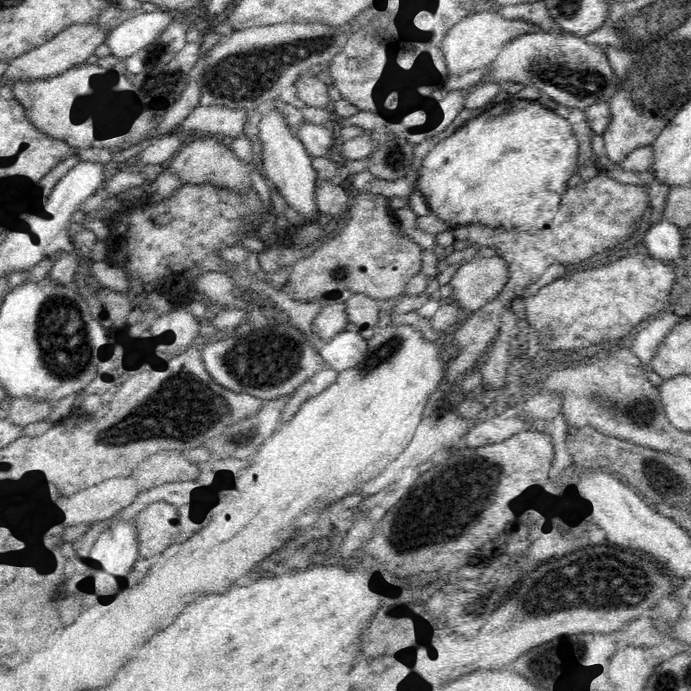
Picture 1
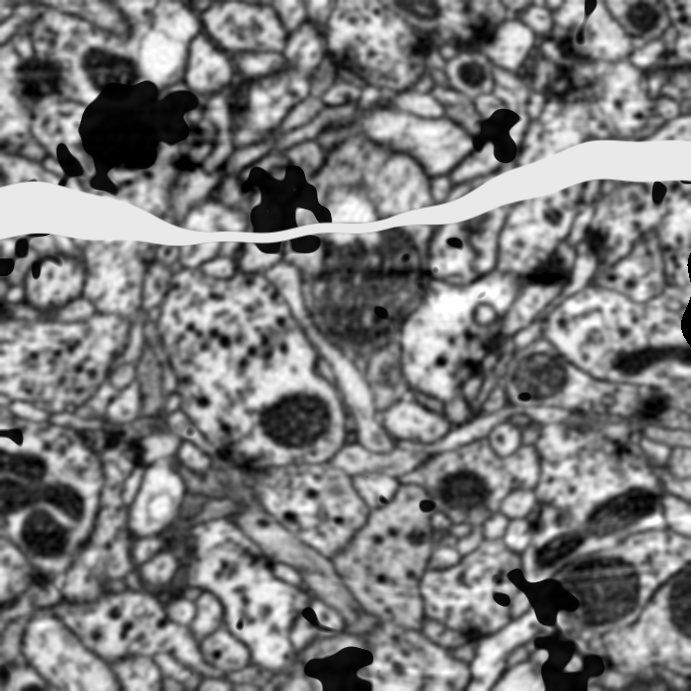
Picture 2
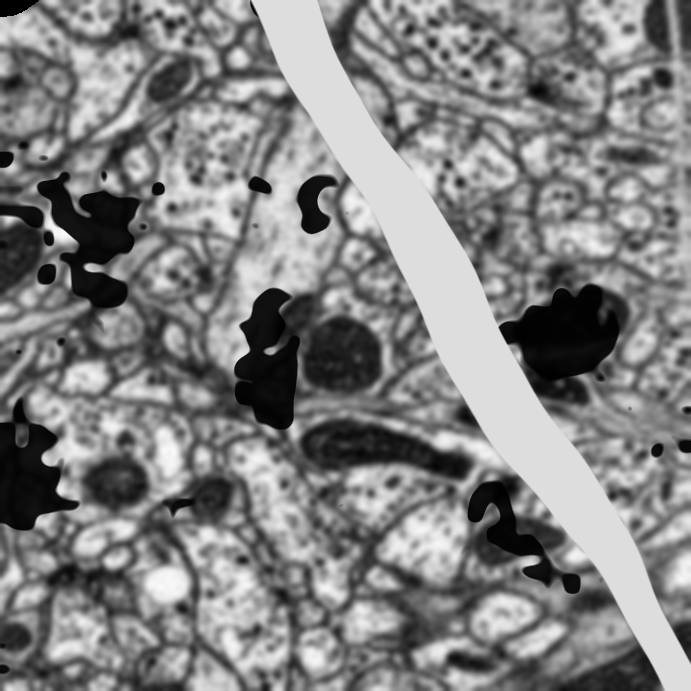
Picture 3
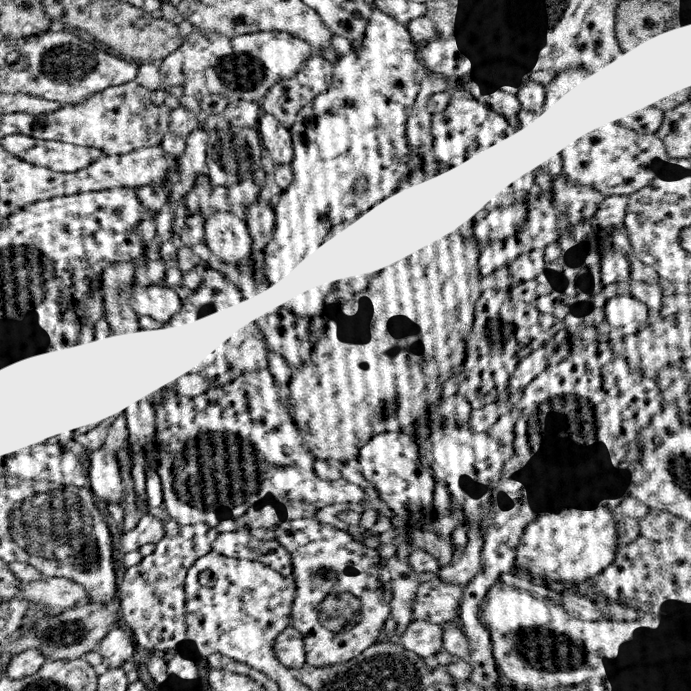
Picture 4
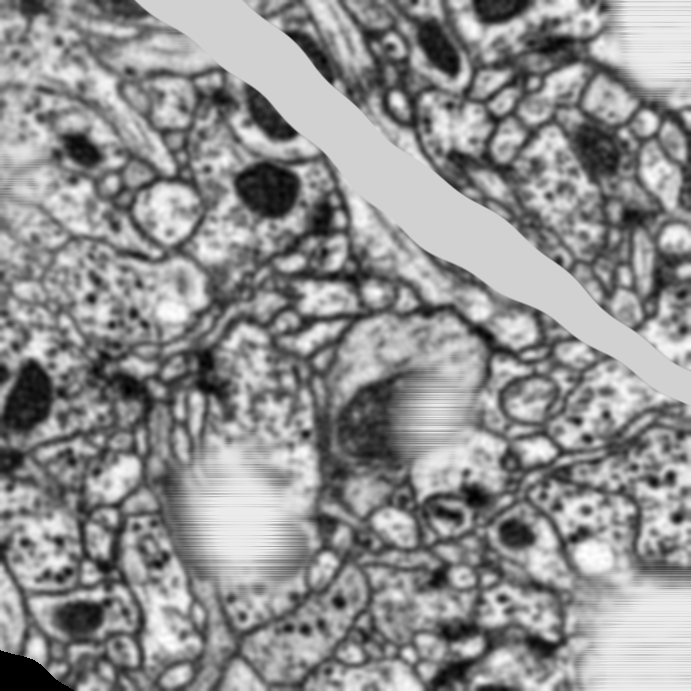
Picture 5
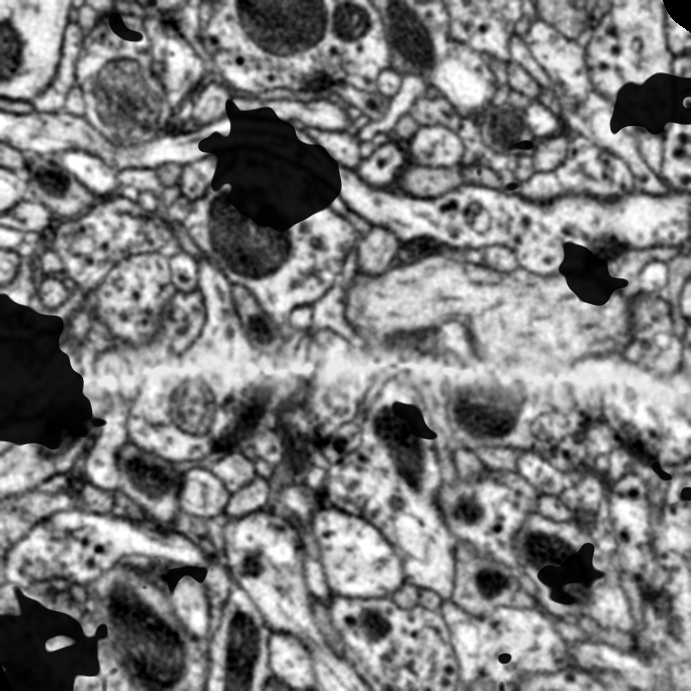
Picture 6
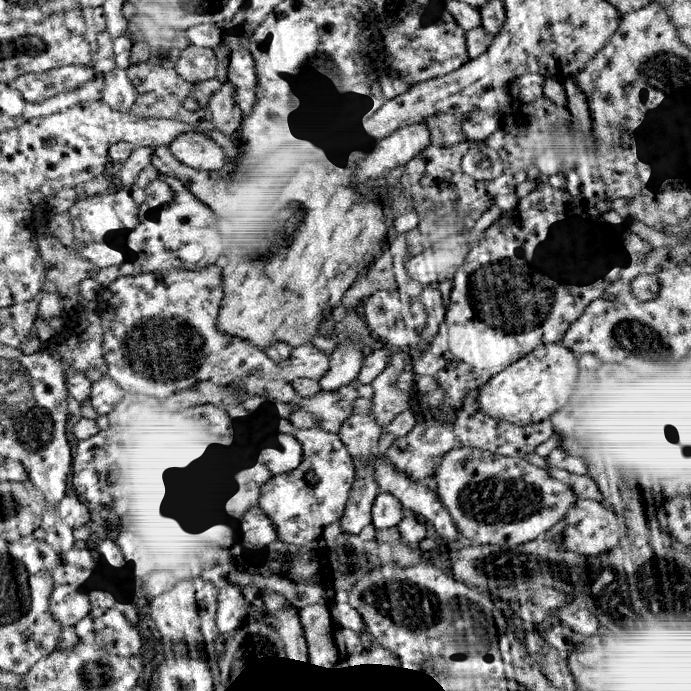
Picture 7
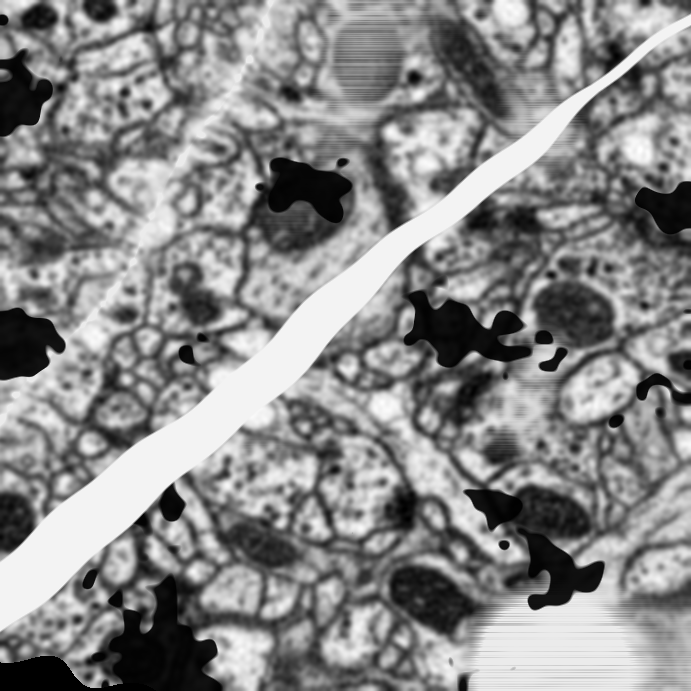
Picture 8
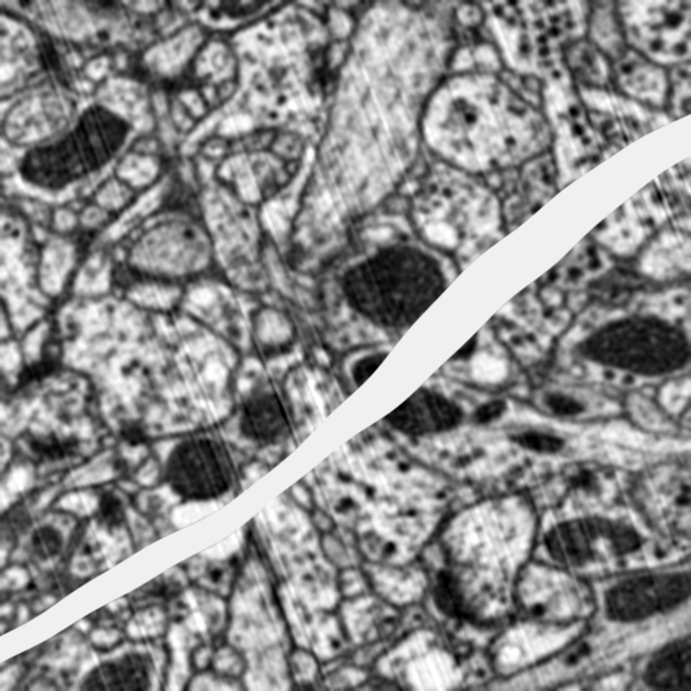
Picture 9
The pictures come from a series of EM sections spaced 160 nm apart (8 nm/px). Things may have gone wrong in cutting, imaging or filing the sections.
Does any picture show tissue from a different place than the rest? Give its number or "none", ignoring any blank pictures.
1

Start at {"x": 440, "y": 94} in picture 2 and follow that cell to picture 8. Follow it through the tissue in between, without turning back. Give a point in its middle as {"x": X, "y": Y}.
{"x": 202, "y": 351}

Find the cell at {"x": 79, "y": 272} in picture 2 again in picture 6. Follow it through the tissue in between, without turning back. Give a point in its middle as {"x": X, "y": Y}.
{"x": 357, "y": 560}

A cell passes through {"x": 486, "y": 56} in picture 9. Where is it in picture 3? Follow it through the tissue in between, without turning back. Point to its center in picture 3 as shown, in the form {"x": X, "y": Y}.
{"x": 407, "y": 114}

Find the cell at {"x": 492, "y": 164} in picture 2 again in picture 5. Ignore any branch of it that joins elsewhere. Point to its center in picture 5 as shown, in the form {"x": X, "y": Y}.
{"x": 576, "y": 353}

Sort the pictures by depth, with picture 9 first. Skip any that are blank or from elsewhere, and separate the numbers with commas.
9, 3, 6, 4, 7, 8, 5, 2

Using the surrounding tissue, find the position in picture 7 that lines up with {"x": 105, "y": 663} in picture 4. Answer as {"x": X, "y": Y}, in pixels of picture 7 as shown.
{"x": 55, "y": 535}

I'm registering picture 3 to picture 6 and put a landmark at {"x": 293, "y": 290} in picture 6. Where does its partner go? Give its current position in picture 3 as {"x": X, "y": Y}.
{"x": 183, "y": 464}

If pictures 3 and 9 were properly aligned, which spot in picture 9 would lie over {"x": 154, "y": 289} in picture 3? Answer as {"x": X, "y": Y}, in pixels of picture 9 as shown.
{"x": 221, "y": 195}

